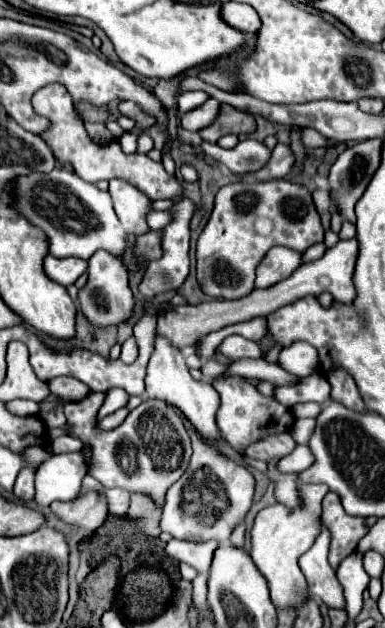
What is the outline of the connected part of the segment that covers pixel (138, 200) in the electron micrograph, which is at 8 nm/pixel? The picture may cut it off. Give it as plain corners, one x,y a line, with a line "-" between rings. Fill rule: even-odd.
123,178
109,180
109,194
115,204
115,212
129,236
147,234
147,214
151,212
151,200

